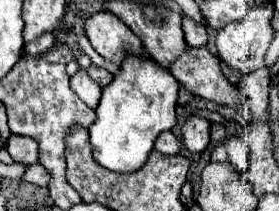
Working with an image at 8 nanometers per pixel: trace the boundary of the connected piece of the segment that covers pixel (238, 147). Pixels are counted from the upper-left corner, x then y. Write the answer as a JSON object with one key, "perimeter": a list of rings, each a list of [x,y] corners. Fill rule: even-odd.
{"perimeter":[[[230,135],[230,137],[226,137],[226,141],[216,145],[216,149],[212,151],[212,159],[214,161],[230,161],[240,173],[246,173],[246,165],[250,161],[248,143],[238,135]]]}

